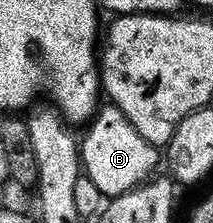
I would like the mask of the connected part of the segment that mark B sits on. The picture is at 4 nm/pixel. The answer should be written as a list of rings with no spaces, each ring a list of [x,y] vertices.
[[[104,104],[86,129],[87,134],[81,137],[81,165],[85,176],[93,179],[97,191],[101,191],[104,198],[120,197],[122,193],[144,184],[156,172],[155,164],[161,161],[160,150],[137,135],[137,127],[123,117],[116,105]]]

